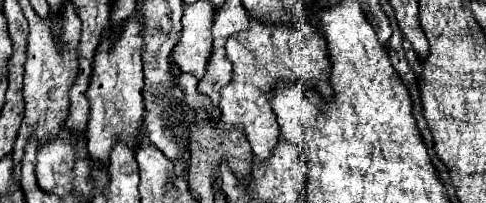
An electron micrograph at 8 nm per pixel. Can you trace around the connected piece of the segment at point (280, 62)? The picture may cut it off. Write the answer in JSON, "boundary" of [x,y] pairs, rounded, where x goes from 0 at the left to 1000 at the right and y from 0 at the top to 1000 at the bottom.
{"boundary":[[[634,84],[593,133],[564,133],[556,113],[514,94],[510,153],[469,192],[465,271],[481,320],[481,389],[457,438],[457,606],[465,635],[498,635],[506,655],[531,793],[556,783],[576,695],[572,596],[556,527],[556,478],[572,409],[609,419],[617,448],[650,438],[667,488],[683,488],[679,300],[671,241],[667,192],[654,182],[646,133],[634,113]]]}

